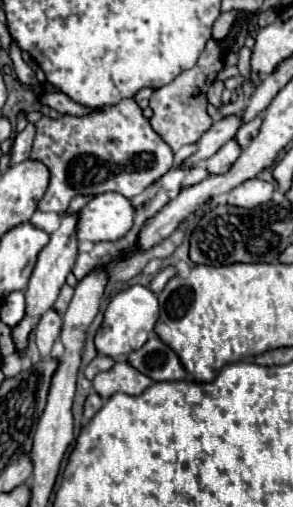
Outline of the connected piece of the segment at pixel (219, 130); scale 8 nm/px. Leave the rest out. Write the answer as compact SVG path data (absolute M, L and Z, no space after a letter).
M241 113L239 115L227 115L217 119L207 133L203 133L203 137L197 141L199 149L185 161L185 167L193 167L195 163L209 159L213 153L219 151L219 147L223 147L229 139L235 137L237 129L241 127Z

